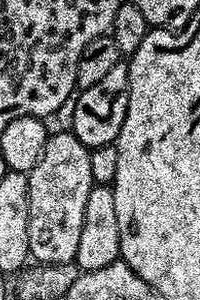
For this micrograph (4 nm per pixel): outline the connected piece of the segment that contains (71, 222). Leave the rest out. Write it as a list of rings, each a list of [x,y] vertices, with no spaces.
[[[54,131],[45,144],[39,162],[29,171],[29,254],[38,265],[59,265],[76,261],[79,234],[83,231],[83,214],[87,194],[93,189],[90,149],[75,138],[72,131]]]

